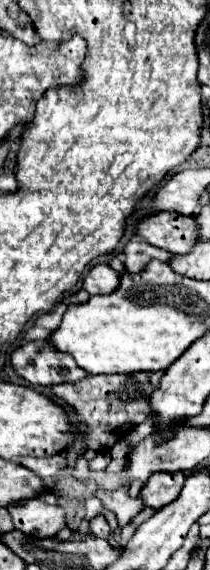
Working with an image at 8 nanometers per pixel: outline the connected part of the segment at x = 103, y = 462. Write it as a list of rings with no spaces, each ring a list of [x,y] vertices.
[[[101,451],[89,462],[89,468],[92,470],[104,470],[110,464],[111,460],[109,451]]]

